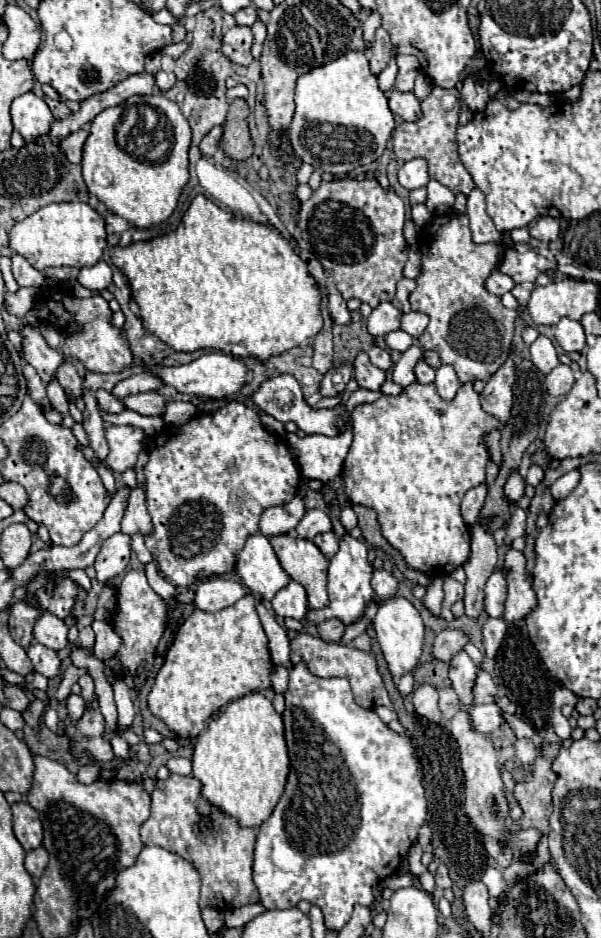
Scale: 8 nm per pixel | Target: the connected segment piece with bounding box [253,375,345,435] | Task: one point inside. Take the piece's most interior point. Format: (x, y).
(280, 397)

